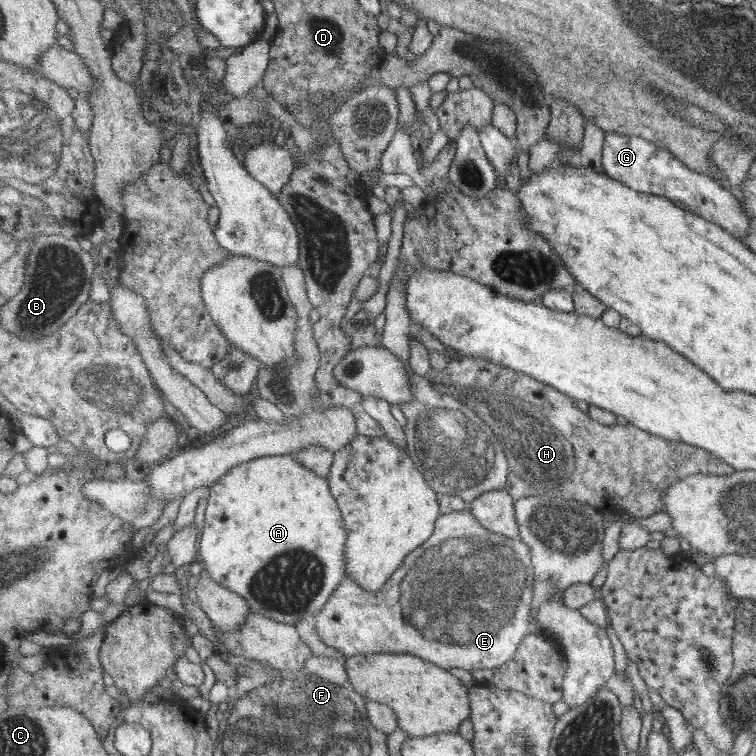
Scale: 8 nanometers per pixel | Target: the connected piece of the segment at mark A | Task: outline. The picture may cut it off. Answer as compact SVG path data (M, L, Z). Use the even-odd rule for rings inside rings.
M291 455L266 456L250 460L246 463L240 463L231 469L223 478L219 479L215 485L209 488L208 507L206 508L206 519L200 536L200 554L199 561L202 561L207 572L217 581L217 584L241 594L250 604L250 608L257 614L263 614L267 618L273 618L279 622L295 623L299 620L313 619L322 611L323 606L329 602L331 594L337 590L343 576L347 572L347 556L345 556L345 547L348 539L348 532L343 521L342 510L338 506L338 500L335 500L331 492L330 481L327 477L315 474L307 466L303 466L299 460L295 460Z

